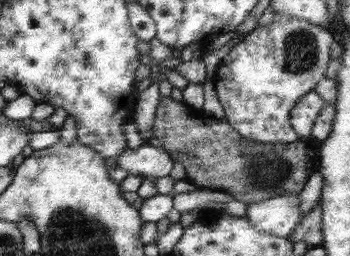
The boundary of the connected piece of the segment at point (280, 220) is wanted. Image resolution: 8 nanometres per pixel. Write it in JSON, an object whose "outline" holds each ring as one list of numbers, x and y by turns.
{"outline":[[284,193,263,202,250,203,246,207,246,215,252,226,266,235,287,238,299,225,300,197,292,193]]}

